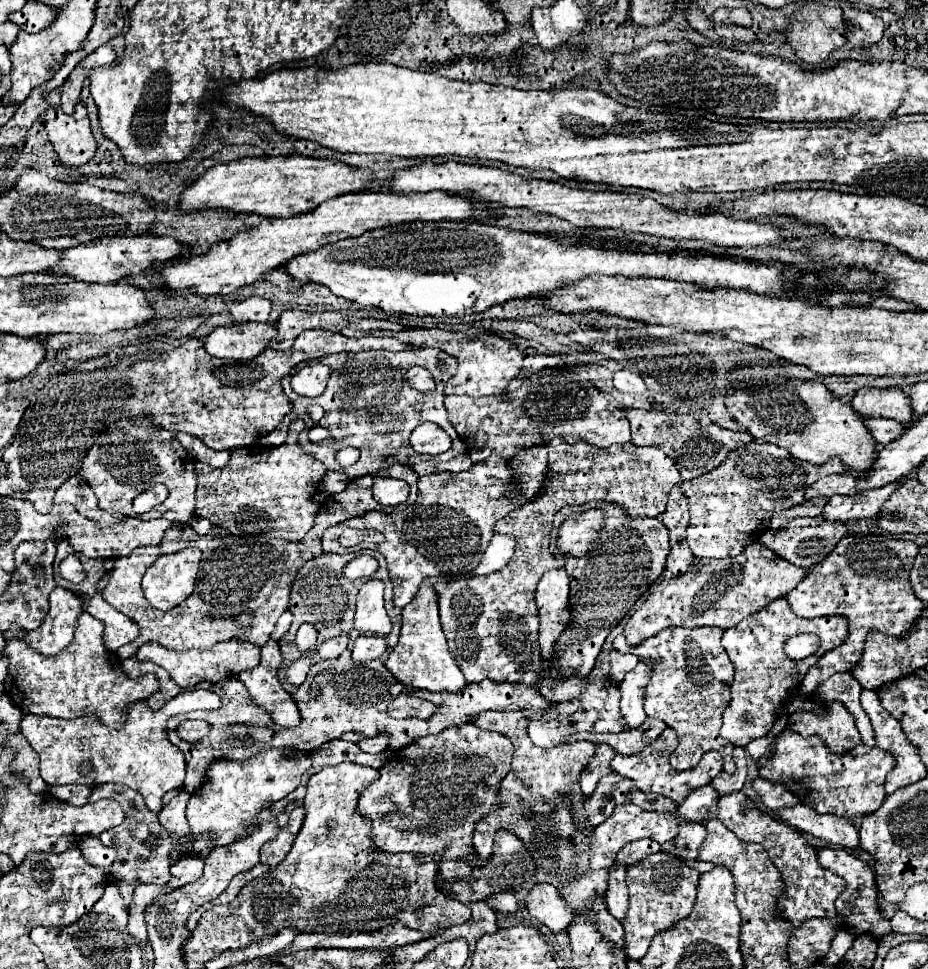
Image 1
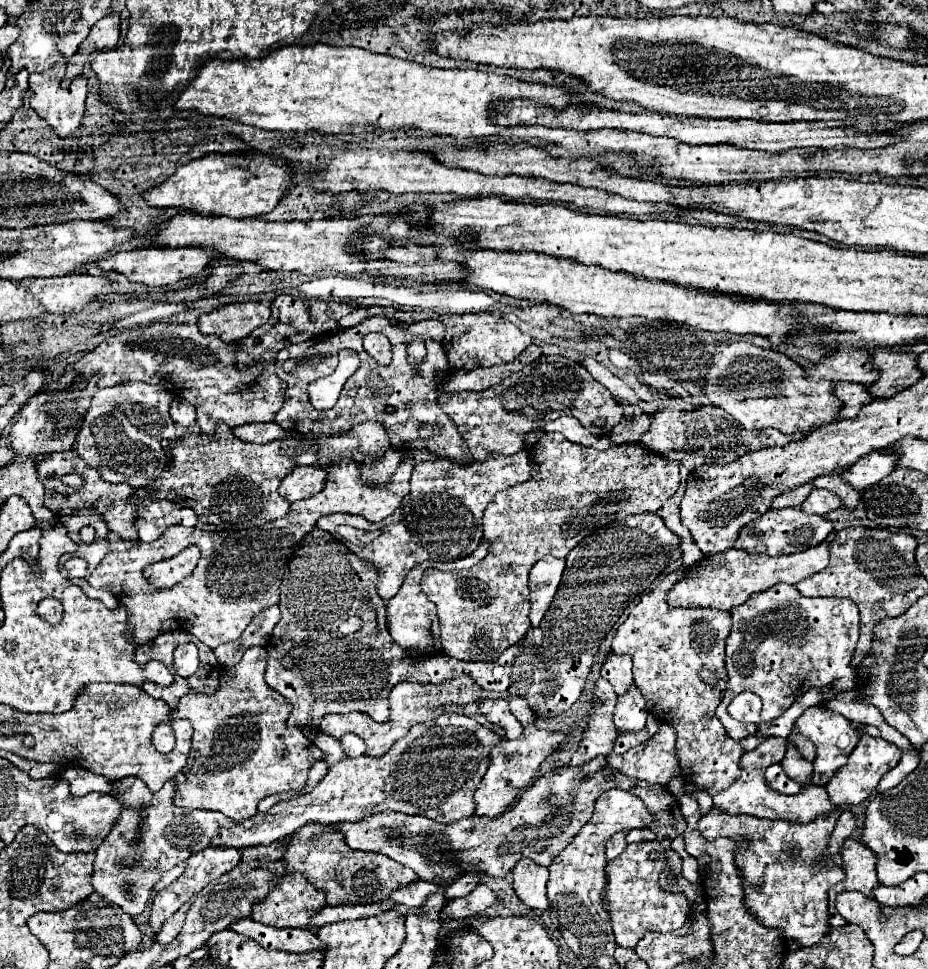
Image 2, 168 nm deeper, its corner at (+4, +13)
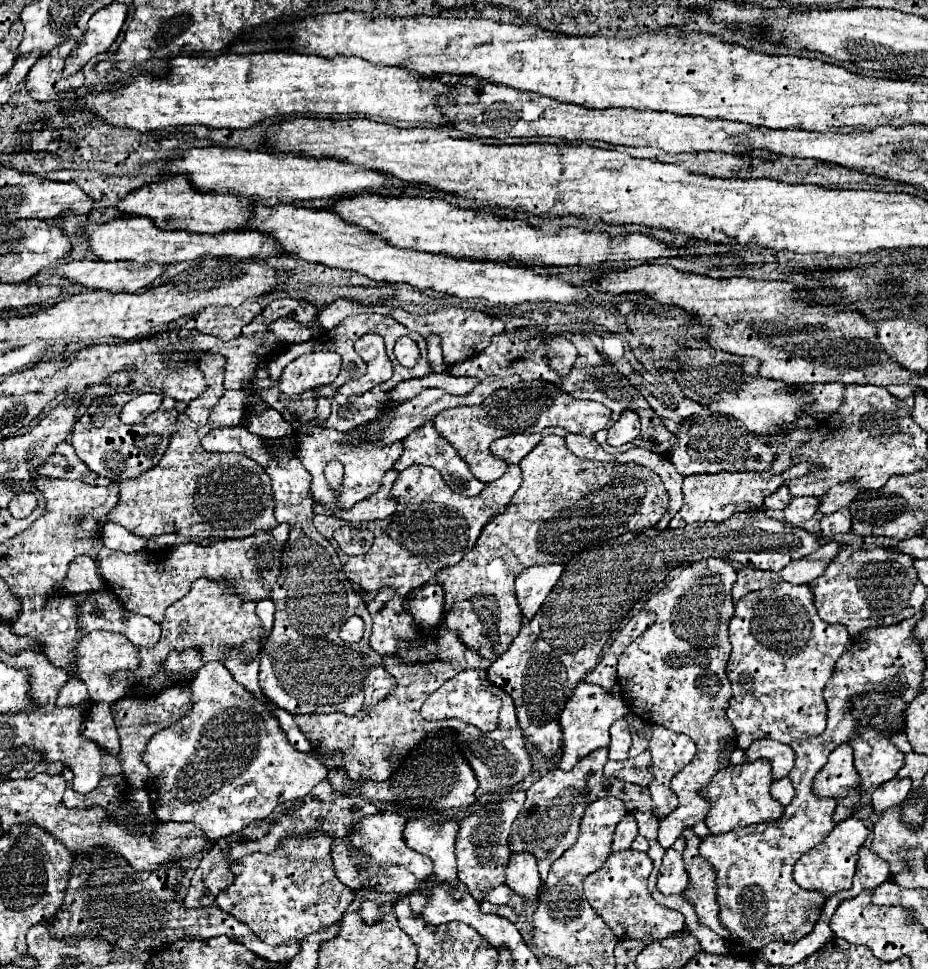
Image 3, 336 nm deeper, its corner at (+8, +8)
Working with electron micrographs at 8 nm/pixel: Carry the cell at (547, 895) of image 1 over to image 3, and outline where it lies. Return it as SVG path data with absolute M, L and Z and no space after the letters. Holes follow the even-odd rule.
M512 854L506 866L506 884L528 902L536 902L540 894L540 874L532 854Z

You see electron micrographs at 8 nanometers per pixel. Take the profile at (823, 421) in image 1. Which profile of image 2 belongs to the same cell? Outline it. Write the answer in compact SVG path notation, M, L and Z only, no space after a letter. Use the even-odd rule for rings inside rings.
M716 343L702 391L712 405L730 413L744 429L778 429L780 433L806 431L832 423L842 401L832 393L832 381L804 377L804 369L784 353L752 343Z

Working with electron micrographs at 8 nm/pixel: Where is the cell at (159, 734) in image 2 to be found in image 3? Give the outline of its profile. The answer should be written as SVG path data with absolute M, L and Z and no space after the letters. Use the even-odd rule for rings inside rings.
M206 662L190 682L190 692L190 710L178 722L158 730L142 754L150 768L146 790L154 812L162 814L156 816L158 820L194 822L196 826L202 826L210 840L218 840L242 830L254 820L266 818L278 804L306 796L326 778L328 768L312 754L296 750L284 736L284 730L280 730L280 722L272 716L270 708L238 684L220 662ZM182 730L186 730L184 736L180 736Z

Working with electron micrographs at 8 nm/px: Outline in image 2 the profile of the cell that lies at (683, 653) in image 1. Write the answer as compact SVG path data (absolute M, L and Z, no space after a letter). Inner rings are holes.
M680 565L642 595L628 619L616 629L612 649L630 655L634 663L634 683L646 699L648 713L662 723L670 723L678 733L676 757L686 783L710 795L722 793L740 777L740 741L728 737L716 717L728 675L724 669L726 637L732 629L732 615L700 607L672 607L666 603L668 585L676 585L694 565Z

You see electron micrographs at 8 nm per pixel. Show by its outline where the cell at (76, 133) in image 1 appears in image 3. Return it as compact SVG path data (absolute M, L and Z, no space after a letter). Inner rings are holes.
M64 42L52 54L46 54L40 58L26 78L26 90L28 94L38 102L50 102L58 100L58 96L66 88L80 88L84 82L82 74L72 74L68 80L62 78L64 60L70 54L70 50L76 46L76 42Z

